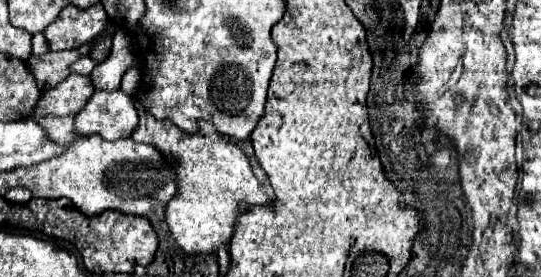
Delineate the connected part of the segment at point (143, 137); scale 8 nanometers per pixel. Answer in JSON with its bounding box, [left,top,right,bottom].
[131,102,271,254]

